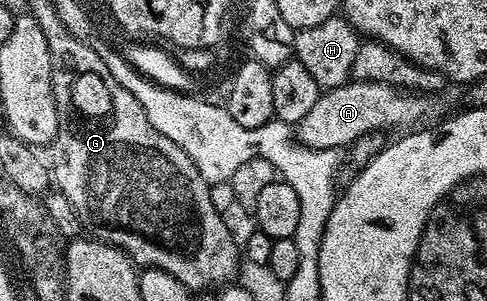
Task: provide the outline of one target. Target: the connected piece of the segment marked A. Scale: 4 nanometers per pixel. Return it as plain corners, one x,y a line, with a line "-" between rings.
351,81
319,94
316,105
312,105
312,113
296,124
296,138
312,149
346,149
373,131
385,132
386,127
410,129
421,124
418,123
421,119
437,120
451,110
453,103
450,93
423,93
372,81

